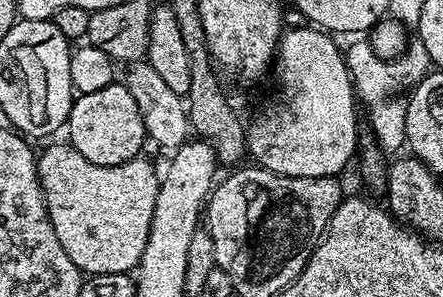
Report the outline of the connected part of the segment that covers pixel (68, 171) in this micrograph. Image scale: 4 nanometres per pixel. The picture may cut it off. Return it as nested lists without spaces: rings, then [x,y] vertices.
[[[69,143],[54,144],[46,148],[37,157],[38,181],[46,199],[48,218],[64,254],[72,258],[75,266],[90,276],[100,274],[133,273],[144,254],[148,242],[148,230],[152,224],[152,209],[156,206],[156,194],[160,183],[159,169],[154,169],[143,158],[135,158],[120,166],[96,166],[84,158]]]

